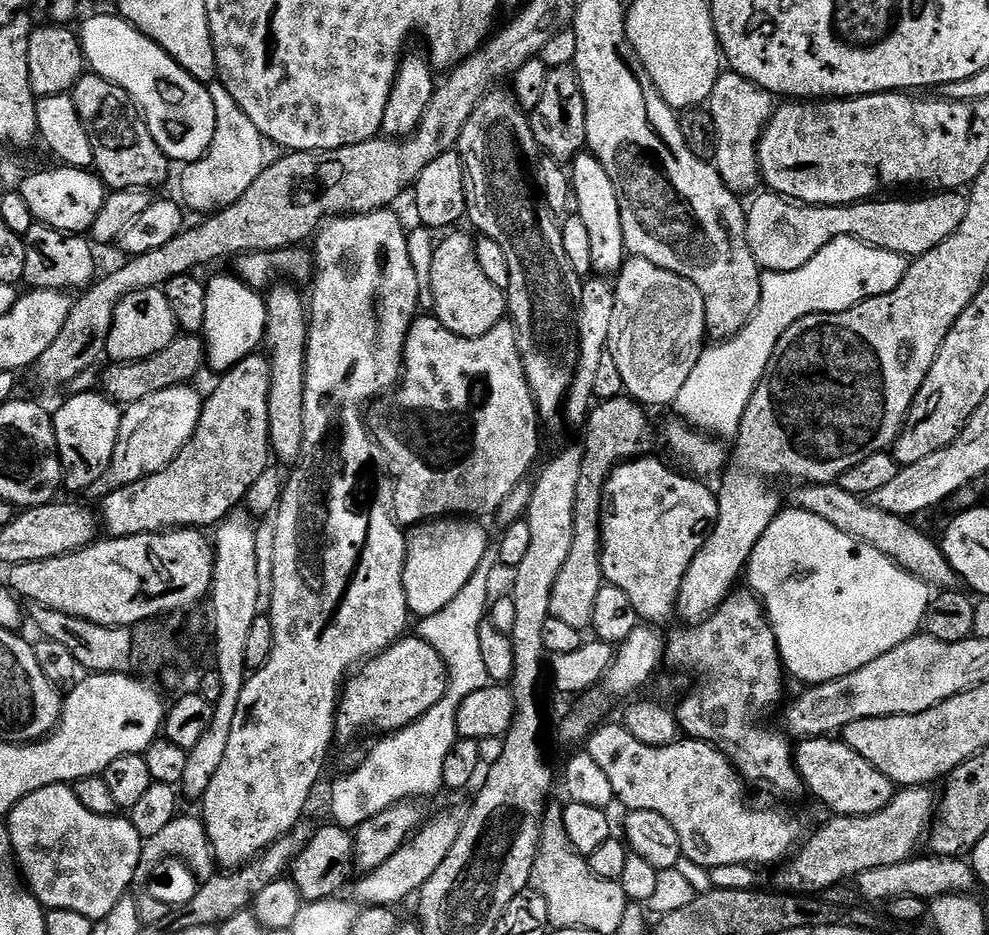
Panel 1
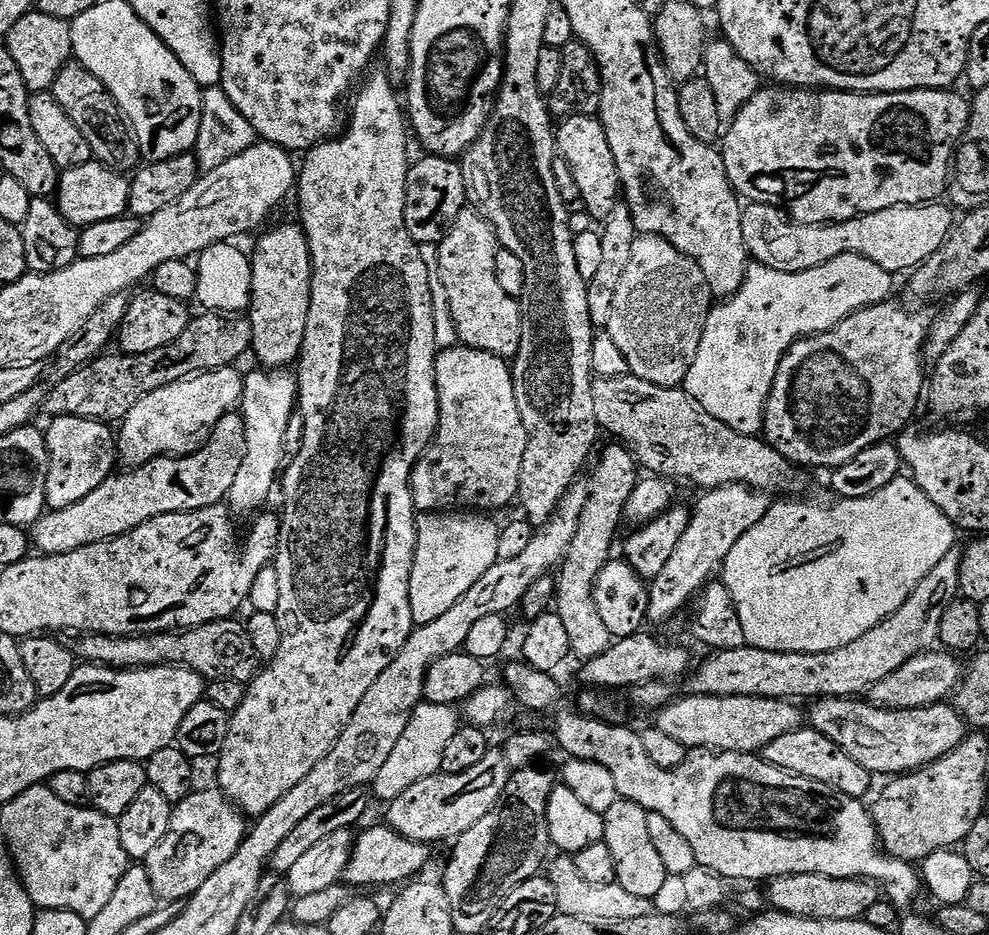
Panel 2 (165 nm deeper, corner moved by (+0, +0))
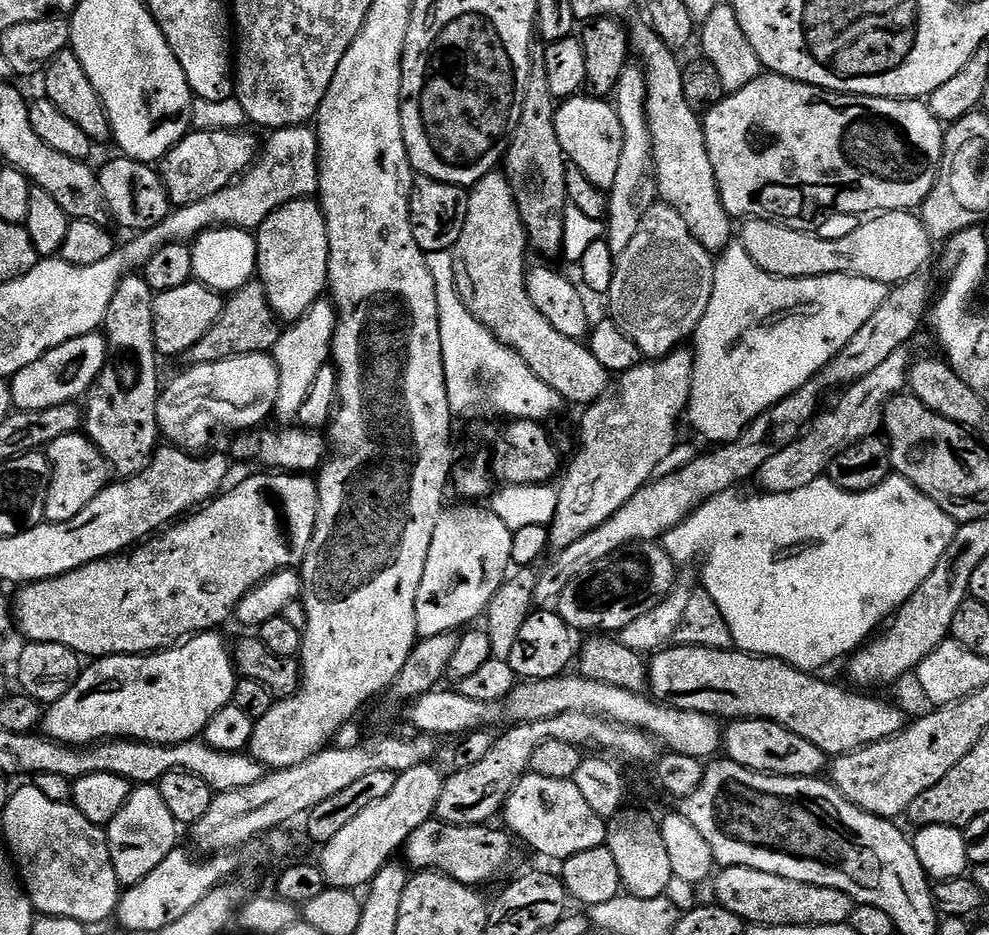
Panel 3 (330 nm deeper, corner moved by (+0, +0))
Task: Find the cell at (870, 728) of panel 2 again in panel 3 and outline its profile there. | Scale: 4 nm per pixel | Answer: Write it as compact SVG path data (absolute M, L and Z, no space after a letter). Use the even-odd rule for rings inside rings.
M669 646L655 653L647 661L647 666L647 687L650 689L651 699L687 712L706 712L717 717L728 716L727 718L738 720L778 722L778 726L798 734L798 738L814 742L814 746L818 746L818 750L822 750L829 758L845 756L848 752L857 752L859 748L865 748L874 742L889 740L906 726L902 709L875 700L872 697L875 695L872 694L861 694L856 690L848 693L836 684L819 680L819 675L804 672L801 668L796 668L785 660L776 660L773 656L754 656L750 652L739 650Z

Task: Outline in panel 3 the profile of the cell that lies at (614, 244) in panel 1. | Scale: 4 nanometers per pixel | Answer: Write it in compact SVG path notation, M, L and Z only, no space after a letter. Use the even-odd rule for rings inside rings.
M591 94L569 96L556 110L556 133L567 163L582 170L594 186L610 189L618 174L618 162L622 158L622 122L618 122L615 107L607 99Z

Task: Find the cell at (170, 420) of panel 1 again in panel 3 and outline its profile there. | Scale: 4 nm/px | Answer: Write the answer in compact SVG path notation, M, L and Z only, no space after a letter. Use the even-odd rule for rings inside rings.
M259 352L258 354L246 354L226 358L222 362L210 362L209 364L192 364L188 366L181 376L176 376L172 381L163 385L160 397L156 403L156 417L160 427L160 435L165 441L187 450L189 453L199 453L199 448L204 448L208 440L204 436L196 436L192 428L188 428L195 422L196 416L204 424L217 424L220 428L240 428L236 430L252 430L263 422L267 416L271 417L276 410L278 398L278 366L272 360L271 355Z

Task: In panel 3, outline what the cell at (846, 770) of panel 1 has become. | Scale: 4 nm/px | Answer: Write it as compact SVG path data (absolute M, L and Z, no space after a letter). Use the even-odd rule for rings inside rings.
M733 719L729 728L722 732L722 752L732 763L742 766L751 772L764 772L767 776L815 776L829 767L829 757L824 755L814 742L798 738L790 730L778 726L778 722L769 720Z

